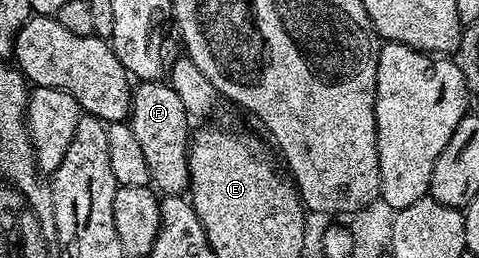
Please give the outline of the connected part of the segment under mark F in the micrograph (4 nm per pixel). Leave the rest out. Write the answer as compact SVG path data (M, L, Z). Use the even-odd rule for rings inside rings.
M142 81L133 88L130 117L132 133L140 141L140 149L148 161L150 183L162 195L181 195L190 185L190 140L192 138L191 116L184 101L176 97L166 81Z

